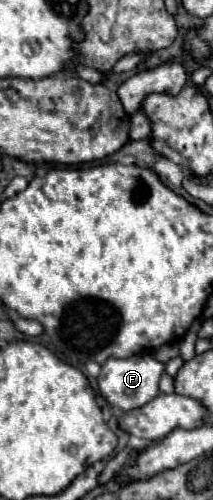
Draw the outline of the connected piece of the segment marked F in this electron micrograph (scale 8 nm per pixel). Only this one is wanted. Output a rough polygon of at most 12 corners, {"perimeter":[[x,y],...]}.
{"perimeter":[[150,354],[108,358],[98,388],[114,408],[156,398],[164,364]]}

